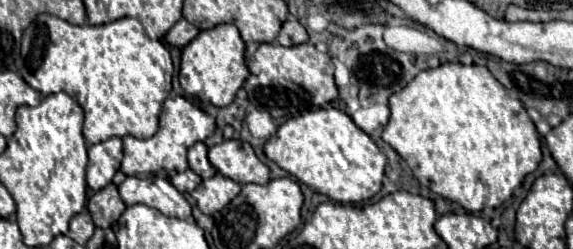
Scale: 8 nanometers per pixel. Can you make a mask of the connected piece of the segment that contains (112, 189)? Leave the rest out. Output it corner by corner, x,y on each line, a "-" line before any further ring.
109,183
107,187
103,187
101,191
97,191
89,201
87,201
87,209
93,217
95,227
107,229
111,227
119,215
125,211
125,203
121,201
117,187
113,183

